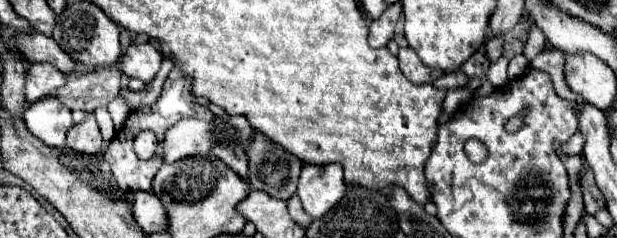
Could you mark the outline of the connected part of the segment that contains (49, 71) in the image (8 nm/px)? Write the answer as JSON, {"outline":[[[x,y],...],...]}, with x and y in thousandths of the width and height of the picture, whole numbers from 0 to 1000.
{"outline":[[[47,269],[44,345],[41,345],[41,412],[44,429],[60,429],[70,403],[89,395],[92,370],[105,353],[105,311],[83,269]]]}

